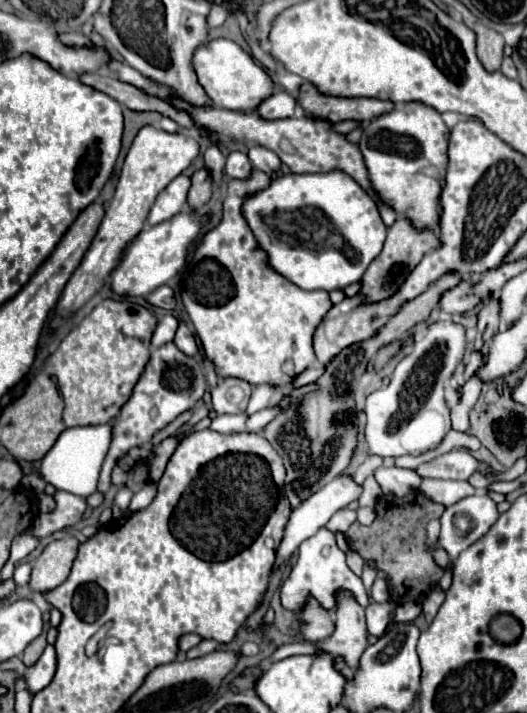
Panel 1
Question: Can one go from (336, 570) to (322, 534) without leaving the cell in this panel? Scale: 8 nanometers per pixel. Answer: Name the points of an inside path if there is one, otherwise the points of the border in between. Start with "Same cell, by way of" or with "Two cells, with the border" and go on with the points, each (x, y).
Same cell, by way of (315, 557)

